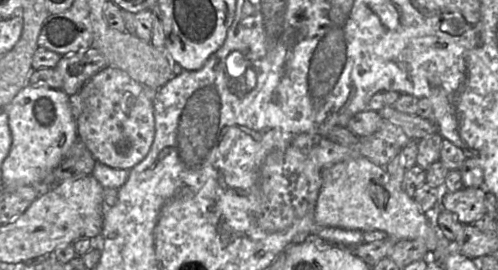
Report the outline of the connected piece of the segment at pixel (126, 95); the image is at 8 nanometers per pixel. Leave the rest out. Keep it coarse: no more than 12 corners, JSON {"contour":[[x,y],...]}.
{"contour":[[106,66],[76,119],[97,162],[131,170],[154,137],[143,85]]}

